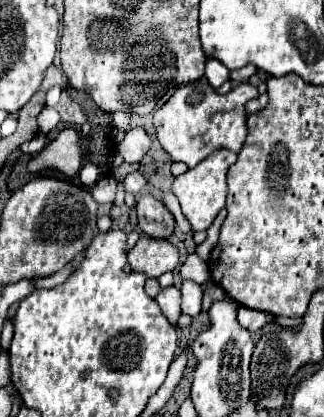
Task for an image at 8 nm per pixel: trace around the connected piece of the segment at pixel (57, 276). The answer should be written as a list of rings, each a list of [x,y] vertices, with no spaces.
[[[64,267],[64,269],[60,269],[58,273],[54,273],[54,275],[50,275],[50,277],[44,277],[44,279],[36,279],[34,283],[36,283],[36,287],[46,287],[46,289],[52,289],[52,287],[58,287],[58,285],[62,285],[70,275],[74,273],[74,267]]]

